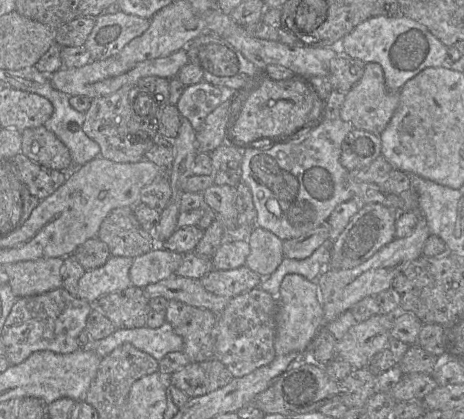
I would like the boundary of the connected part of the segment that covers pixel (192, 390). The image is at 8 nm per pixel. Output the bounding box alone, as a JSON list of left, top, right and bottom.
[169,359,233,398]

